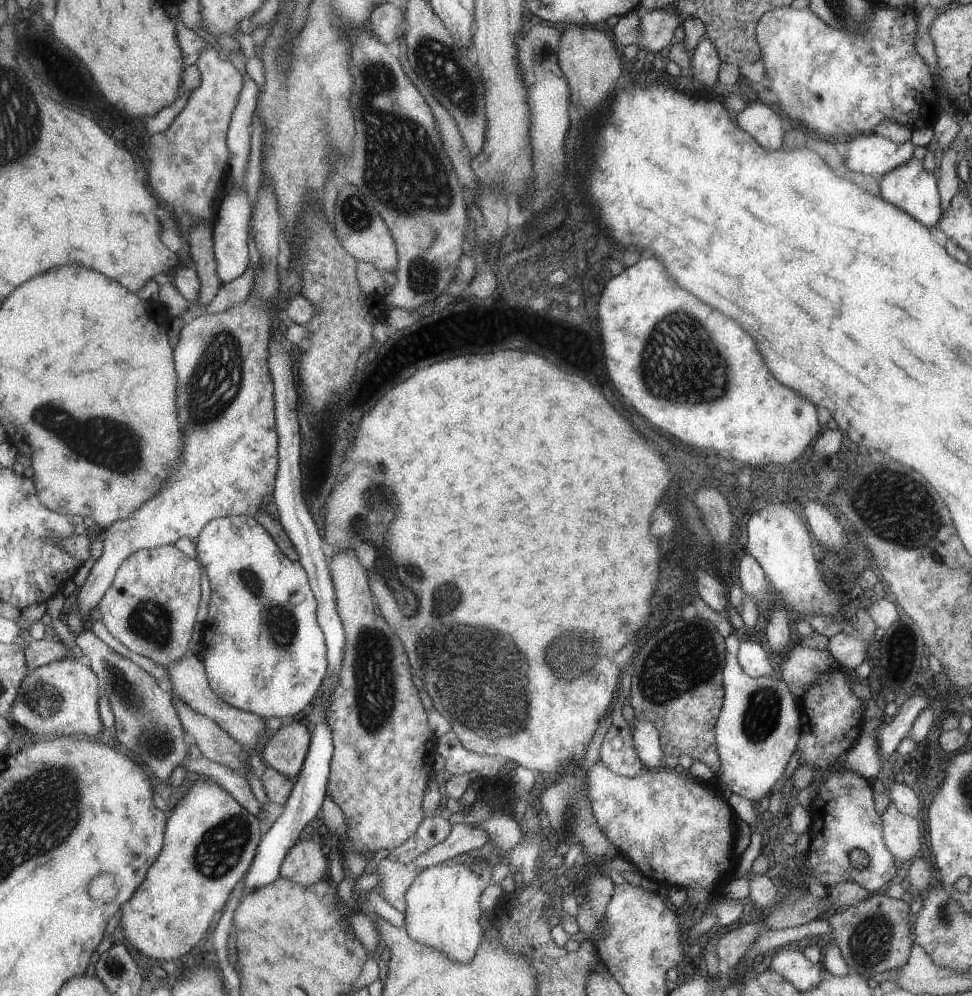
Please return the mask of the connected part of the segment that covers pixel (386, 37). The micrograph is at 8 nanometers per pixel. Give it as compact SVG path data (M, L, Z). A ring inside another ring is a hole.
M391 3L377 4L366 24L367 31L377 35L385 45L396 40L402 30L404 18L400 9Z

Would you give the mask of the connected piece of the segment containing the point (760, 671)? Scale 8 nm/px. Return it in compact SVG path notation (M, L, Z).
M742 638L737 650L737 661L740 662L741 669L752 678L769 677L773 671L771 664L775 663L772 655L767 654L759 644L745 642Z

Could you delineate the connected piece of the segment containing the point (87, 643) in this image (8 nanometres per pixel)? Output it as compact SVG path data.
M83 630L75 642L88 660L93 671L100 678L101 696L105 696L116 718L115 732L119 742L125 746L129 756L137 764L151 766L153 772L167 780L171 772L189 756L190 739L176 706L173 706L173 693L168 686L160 683L155 676L133 664L131 660L115 652L107 642L103 642L92 630Z

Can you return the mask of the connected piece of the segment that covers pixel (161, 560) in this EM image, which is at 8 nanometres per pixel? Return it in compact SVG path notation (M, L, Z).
M174 544L135 552L125 560L99 604L102 623L112 637L137 655L165 667L181 662L189 654L187 646L197 622L203 582L201 566Z

